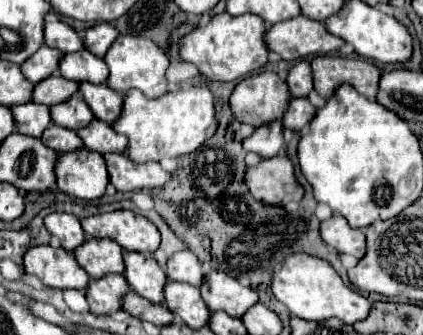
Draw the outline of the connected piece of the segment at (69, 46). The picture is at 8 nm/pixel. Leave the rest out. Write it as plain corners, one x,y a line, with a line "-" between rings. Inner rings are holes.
45,21
45,45
59,49
63,53
73,53
73,51
81,51
83,49
83,41
81,37
63,21

